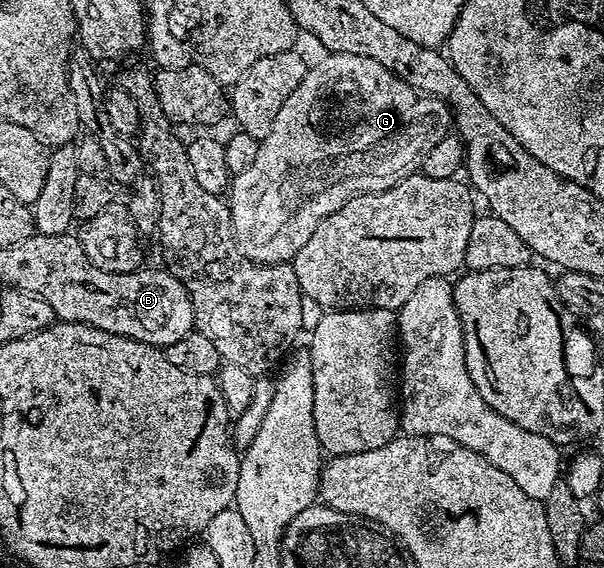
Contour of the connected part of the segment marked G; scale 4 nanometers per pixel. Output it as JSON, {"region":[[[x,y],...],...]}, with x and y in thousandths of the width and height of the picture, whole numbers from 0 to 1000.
{"region":[[[543,93],[535,100],[541,102],[531,104],[523,116],[520,111],[498,141],[498,148],[492,148],[492,155],[485,155],[485,162],[472,176],[472,183],[465,183],[455,206],[455,217],[449,220],[445,239],[439,239],[430,248],[425,282],[419,282],[419,289],[412,289],[412,296],[399,301],[391,312],[396,315],[391,320],[387,315],[379,327],[379,343],[382,342],[379,361],[391,415],[407,449],[424,463],[480,463],[505,430],[505,423],[512,423],[512,415],[518,415],[518,408],[533,384],[543,384],[546,377],[570,363],[578,350],[588,349],[594,342],[616,342],[642,335],[664,317],[671,317],[679,306],[689,305],[699,294],[707,269],[743,234],[750,222],[748,195],[745,201],[740,190],[730,190],[724,197],[715,197],[714,185],[722,180],[722,174],[685,158],[675,144],[664,141],[651,127],[644,127],[644,120],[637,120],[624,106],[611,106],[611,99],[584,99],[583,95]]]}

